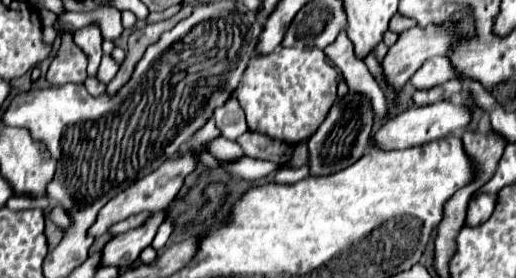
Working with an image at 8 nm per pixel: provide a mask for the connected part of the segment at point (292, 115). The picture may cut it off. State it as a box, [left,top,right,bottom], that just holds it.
[236,46,338,144]

